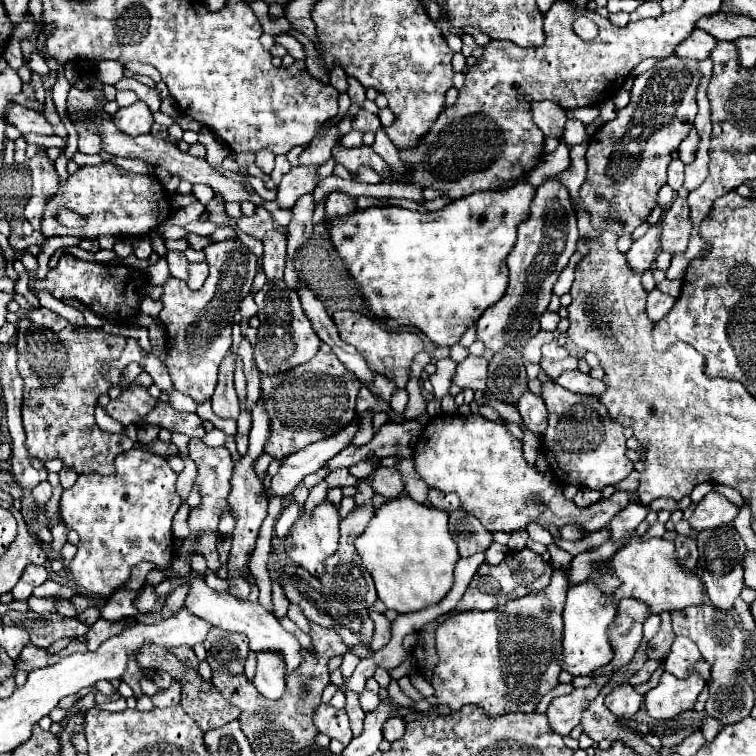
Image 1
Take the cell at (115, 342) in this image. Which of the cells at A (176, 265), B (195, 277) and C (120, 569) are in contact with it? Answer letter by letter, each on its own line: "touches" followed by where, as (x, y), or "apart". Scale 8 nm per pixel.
A: apart
B: apart
C: touches (113, 465)

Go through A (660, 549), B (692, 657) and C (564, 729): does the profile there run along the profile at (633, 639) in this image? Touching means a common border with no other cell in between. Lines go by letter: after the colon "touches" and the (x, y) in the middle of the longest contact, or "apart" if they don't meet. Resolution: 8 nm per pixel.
A: touches (638, 600)
B: apart
C: touches (601, 675)

